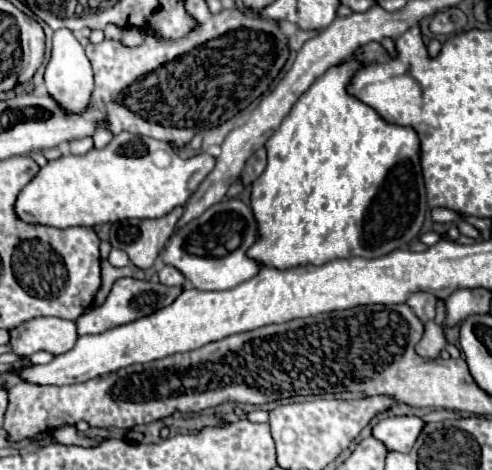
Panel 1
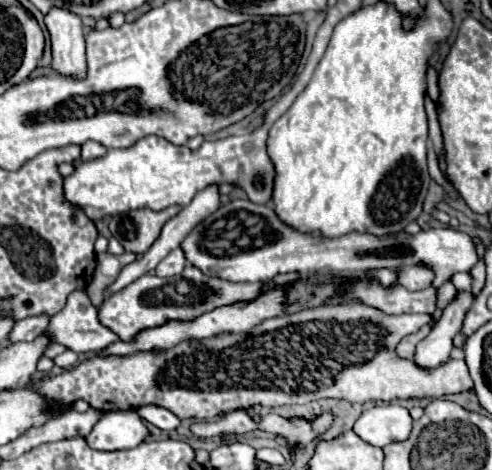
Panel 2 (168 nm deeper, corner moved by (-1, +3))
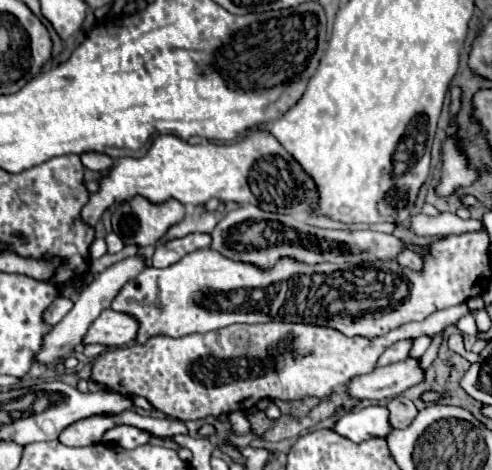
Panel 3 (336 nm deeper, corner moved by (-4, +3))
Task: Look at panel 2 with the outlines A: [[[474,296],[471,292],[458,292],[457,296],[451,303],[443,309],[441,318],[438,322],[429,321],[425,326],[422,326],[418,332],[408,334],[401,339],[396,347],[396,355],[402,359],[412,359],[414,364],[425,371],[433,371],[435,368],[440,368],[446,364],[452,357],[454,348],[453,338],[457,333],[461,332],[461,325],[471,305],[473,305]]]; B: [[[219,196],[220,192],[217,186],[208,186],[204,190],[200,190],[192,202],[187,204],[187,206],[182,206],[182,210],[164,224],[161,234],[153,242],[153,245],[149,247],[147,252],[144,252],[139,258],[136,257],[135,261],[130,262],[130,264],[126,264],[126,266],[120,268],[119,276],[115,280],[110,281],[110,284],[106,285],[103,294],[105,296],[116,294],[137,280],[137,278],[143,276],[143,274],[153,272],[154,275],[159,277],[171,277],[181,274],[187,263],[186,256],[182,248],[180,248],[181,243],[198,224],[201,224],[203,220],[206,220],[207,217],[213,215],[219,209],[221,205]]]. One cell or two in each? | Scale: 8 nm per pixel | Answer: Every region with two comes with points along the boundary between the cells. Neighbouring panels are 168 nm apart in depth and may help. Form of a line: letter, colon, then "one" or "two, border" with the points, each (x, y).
A: two, border (434, 322), (428, 333), (414, 347), (412, 358)
B: two, border (179, 247), (171, 250), (156, 265), (153, 272)

